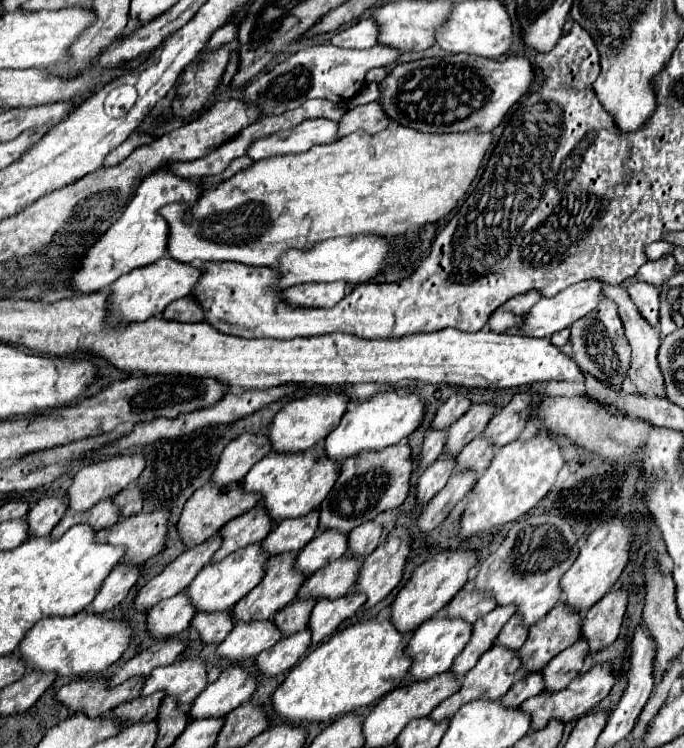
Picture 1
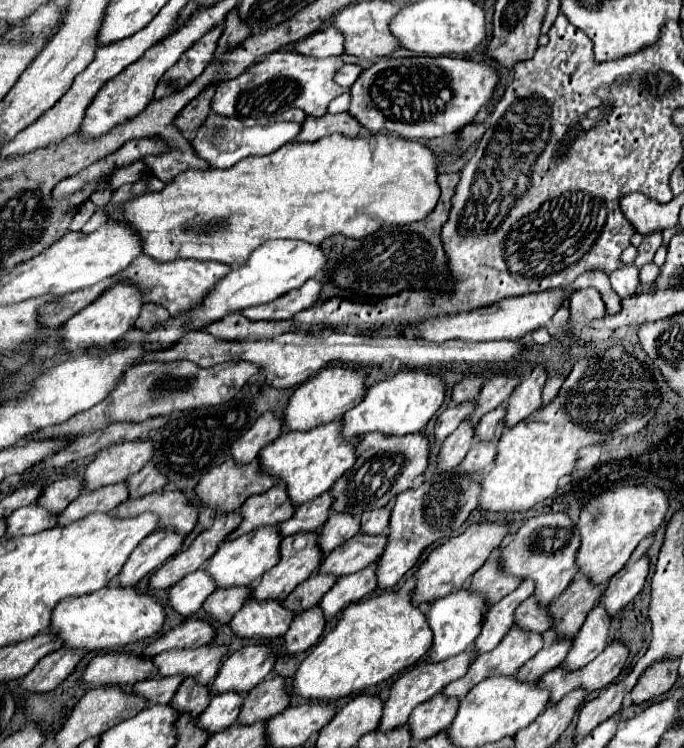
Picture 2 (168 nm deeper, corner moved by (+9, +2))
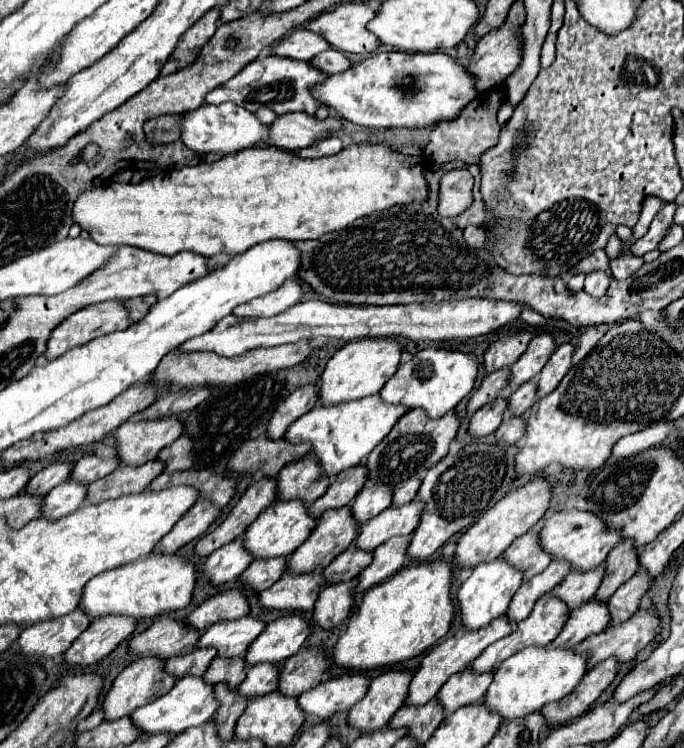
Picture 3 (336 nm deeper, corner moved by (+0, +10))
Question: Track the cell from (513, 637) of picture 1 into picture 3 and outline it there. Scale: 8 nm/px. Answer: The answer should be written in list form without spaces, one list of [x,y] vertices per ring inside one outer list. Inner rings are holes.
[[[603,566],[593,568],[589,572],[571,572],[551,592],[559,600],[563,600],[569,610],[581,608],[581,604],[585,604],[595,596],[601,578],[603,578]]]

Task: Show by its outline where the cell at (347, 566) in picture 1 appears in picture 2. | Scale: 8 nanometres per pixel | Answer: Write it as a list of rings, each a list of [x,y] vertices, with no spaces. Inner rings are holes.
[[[388,530],[378,536],[366,536],[366,532],[358,532],[348,542],[334,548],[324,558],[318,572],[328,572],[340,578],[364,570],[380,558],[380,552],[384,552],[384,544],[388,544]]]

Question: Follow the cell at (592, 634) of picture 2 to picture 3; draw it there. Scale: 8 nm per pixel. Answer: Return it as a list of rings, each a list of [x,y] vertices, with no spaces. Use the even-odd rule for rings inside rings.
[[[641,570],[637,572],[631,580],[621,584],[617,592],[607,600],[607,610],[609,610],[609,626],[617,626],[625,620],[629,620],[639,606],[641,596],[649,590],[651,578]]]

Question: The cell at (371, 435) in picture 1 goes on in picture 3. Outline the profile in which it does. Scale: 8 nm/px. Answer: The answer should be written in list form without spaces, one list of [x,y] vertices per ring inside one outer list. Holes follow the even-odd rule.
[[[425,348],[413,360],[399,366],[399,370],[381,388],[385,404],[399,404],[407,410],[421,408],[429,418],[441,418],[451,412],[473,388],[477,376],[477,360],[463,352],[449,352],[443,348]]]

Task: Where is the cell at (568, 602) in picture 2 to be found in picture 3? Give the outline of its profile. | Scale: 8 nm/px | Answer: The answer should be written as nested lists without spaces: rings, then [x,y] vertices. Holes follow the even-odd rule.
[[[621,540],[605,558],[605,576],[601,582],[601,588],[595,594],[595,600],[607,602],[613,592],[627,582],[637,572],[637,552],[631,546],[631,540]]]

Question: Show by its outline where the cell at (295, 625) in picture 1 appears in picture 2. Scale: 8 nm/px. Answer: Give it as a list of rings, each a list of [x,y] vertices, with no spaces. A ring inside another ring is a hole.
[[[314,572],[308,580],[298,584],[296,590],[282,604],[288,610],[300,614],[310,606],[316,606],[320,596],[324,596],[324,592],[332,588],[332,584],[336,584],[336,576],[320,576],[320,572]]]

